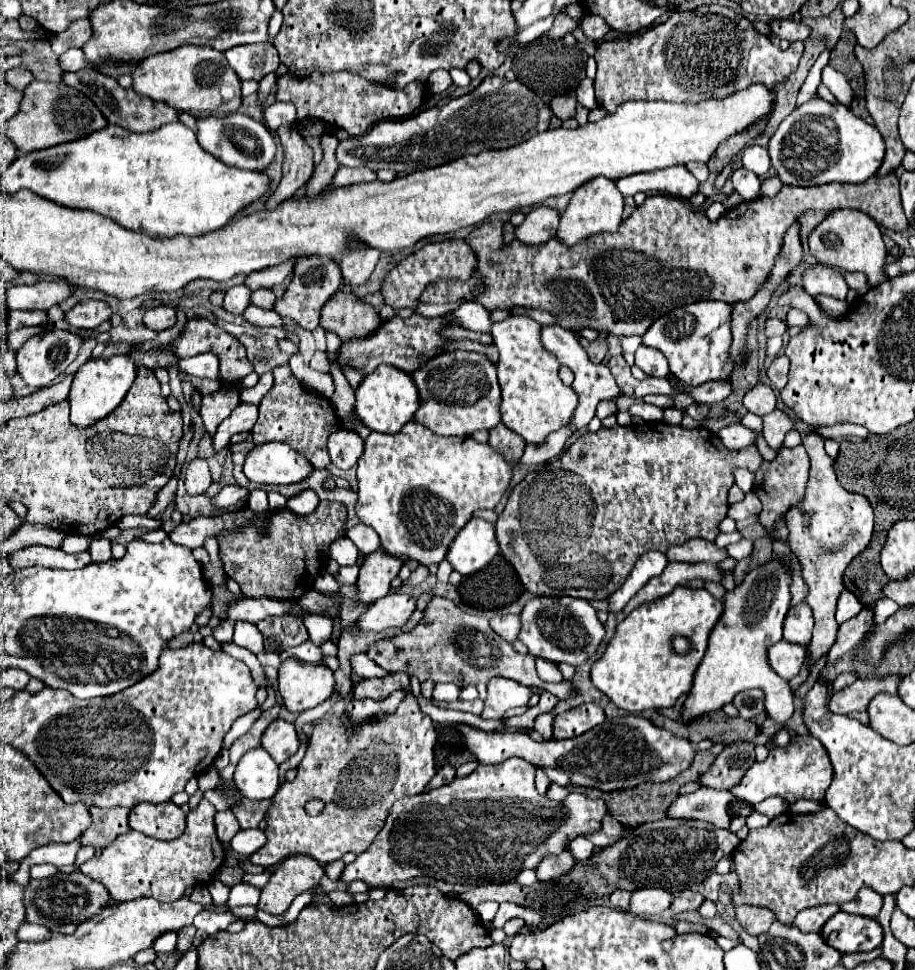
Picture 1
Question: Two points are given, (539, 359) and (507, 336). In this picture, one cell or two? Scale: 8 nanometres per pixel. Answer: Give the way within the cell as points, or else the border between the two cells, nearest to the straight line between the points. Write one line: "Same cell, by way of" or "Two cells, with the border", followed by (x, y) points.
Same cell, by way of (518, 352)

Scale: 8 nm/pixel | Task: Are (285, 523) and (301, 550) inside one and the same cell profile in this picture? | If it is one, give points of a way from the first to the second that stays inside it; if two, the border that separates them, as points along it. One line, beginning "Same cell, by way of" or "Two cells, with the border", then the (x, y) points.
Same cell, by way of (297, 536)

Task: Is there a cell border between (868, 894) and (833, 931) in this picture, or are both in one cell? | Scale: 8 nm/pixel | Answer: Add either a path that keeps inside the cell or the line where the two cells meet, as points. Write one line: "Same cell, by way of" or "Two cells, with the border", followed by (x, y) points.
Two cells, with the border (841, 911), (847, 912), (848, 914), (855, 914), (858, 916), (865, 916), (868, 918), (876, 919)

